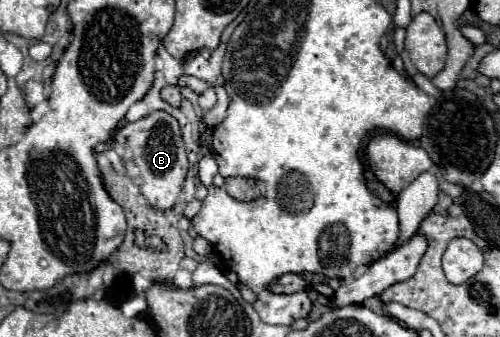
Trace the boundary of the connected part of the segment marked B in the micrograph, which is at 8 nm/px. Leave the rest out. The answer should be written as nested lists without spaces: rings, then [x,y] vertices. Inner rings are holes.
[[[152,112],[136,122],[122,126],[114,136],[112,146],[118,156],[124,158],[128,174],[138,184],[148,204],[168,210],[178,202],[178,194],[188,172],[188,158],[176,118],[172,118],[168,112]]]

